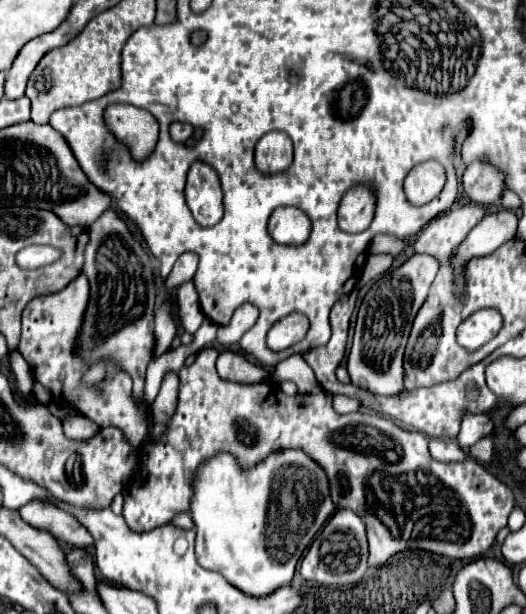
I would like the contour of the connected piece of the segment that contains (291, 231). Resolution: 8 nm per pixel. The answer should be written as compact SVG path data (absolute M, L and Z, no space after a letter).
M281 207L272 213L268 232L279 244L301 245L309 237L309 221L296 207Z

